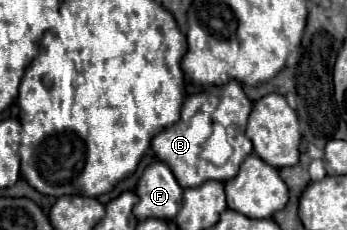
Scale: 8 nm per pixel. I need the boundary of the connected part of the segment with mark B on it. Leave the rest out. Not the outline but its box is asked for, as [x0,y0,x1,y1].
[151,81,253,187]

